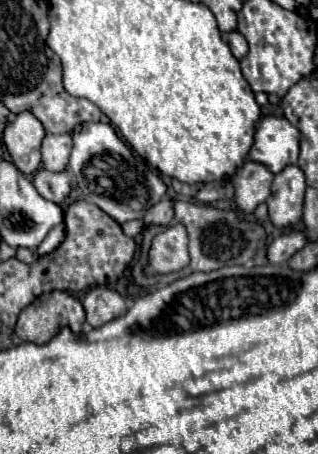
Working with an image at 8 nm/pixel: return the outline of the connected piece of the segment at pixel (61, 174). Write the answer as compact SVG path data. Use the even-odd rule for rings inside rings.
M38 169L34 173L34 179L32 179L36 191L52 201L52 203L62 203L68 193L70 193L70 175L68 171L48 171L48 169Z

